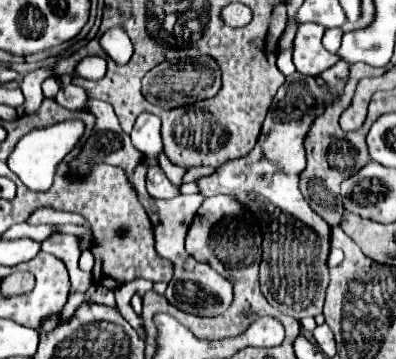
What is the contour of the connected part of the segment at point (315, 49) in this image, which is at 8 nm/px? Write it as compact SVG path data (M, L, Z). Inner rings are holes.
M304 23L296 31L294 39L294 65L304 75L318 75L324 69L332 67L338 57L334 53L328 53L322 45L324 27L314 23Z

